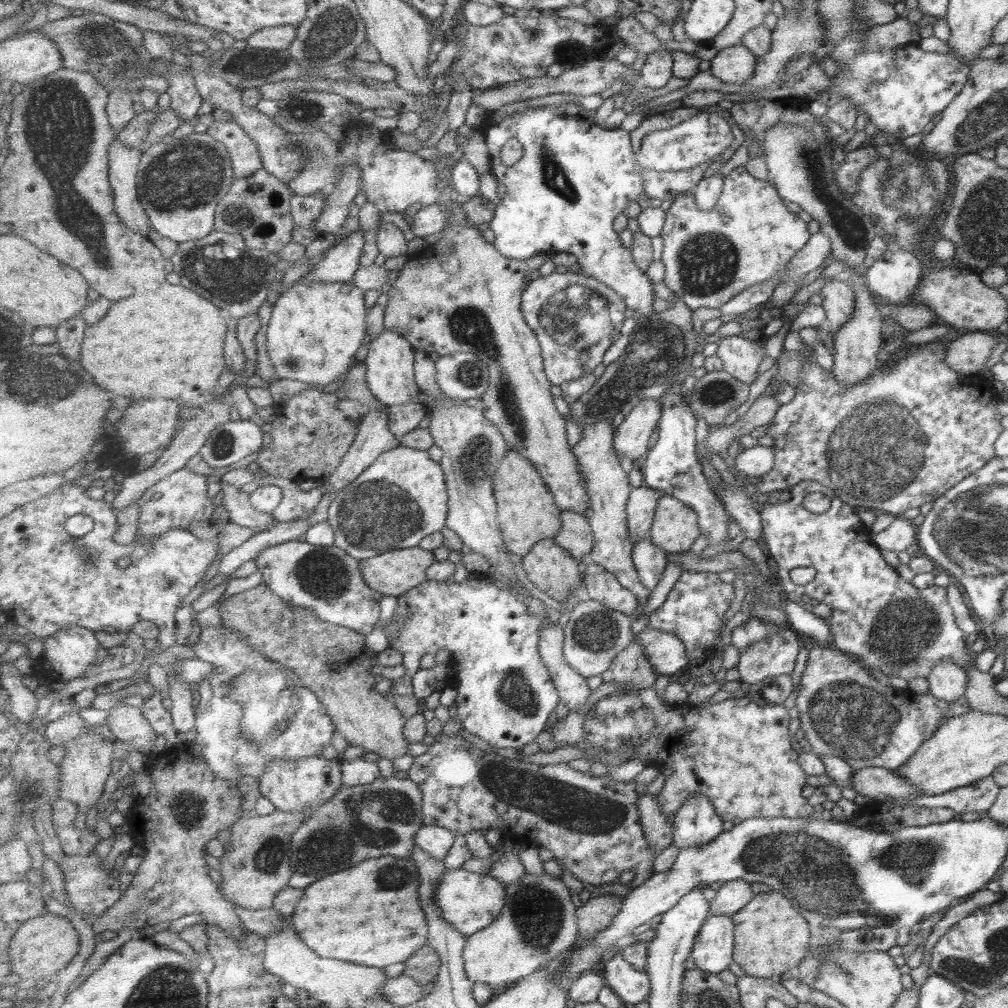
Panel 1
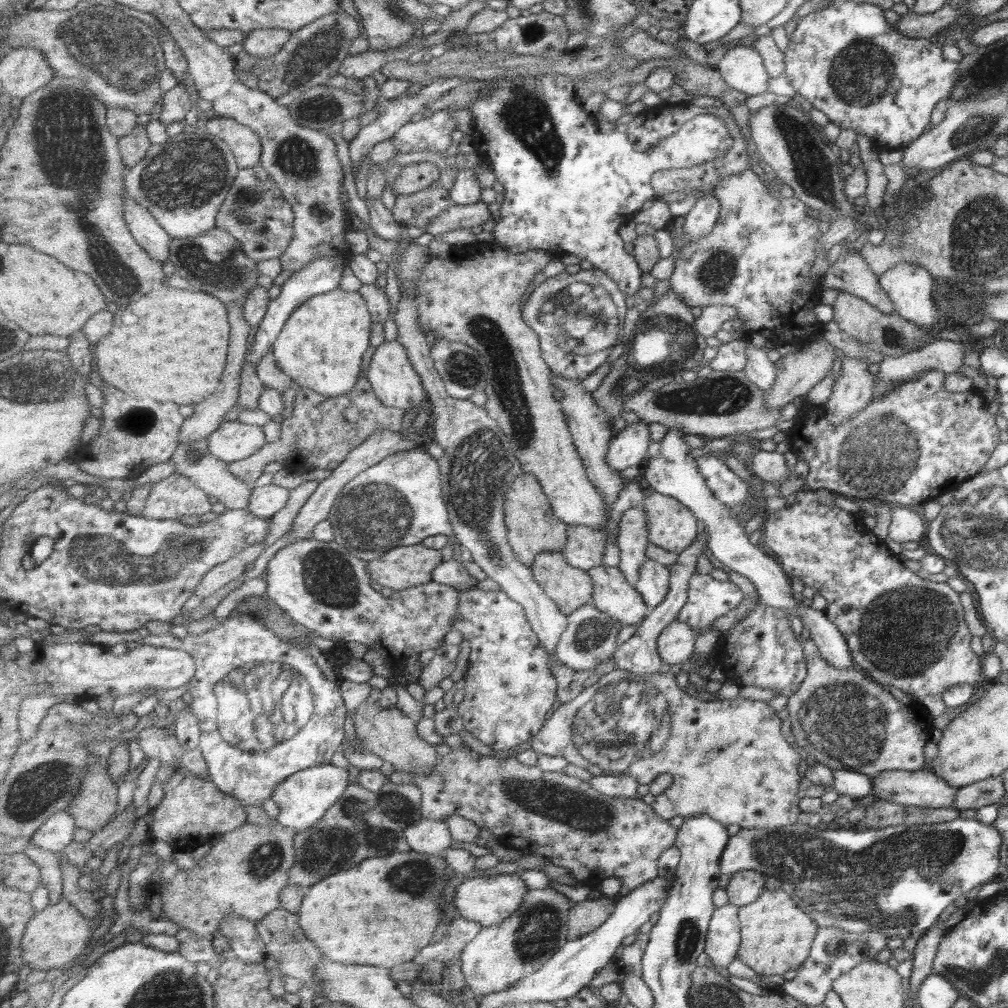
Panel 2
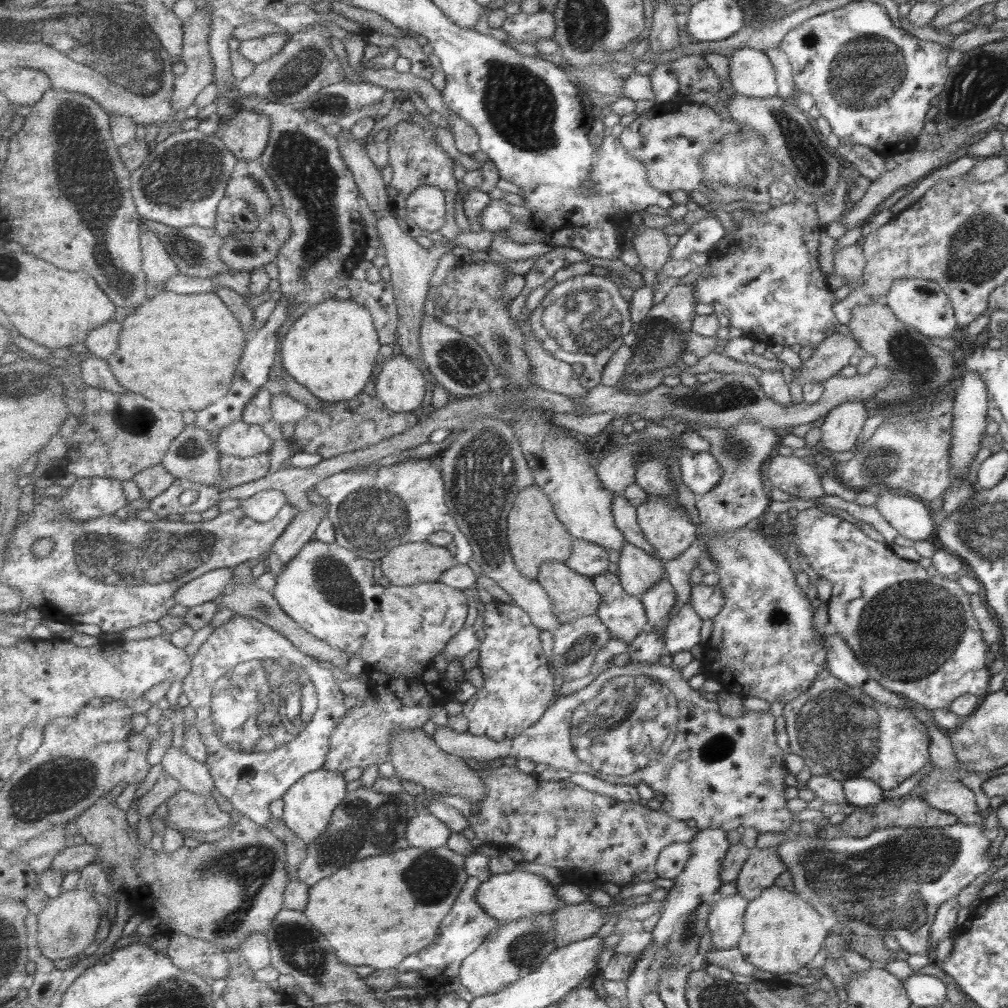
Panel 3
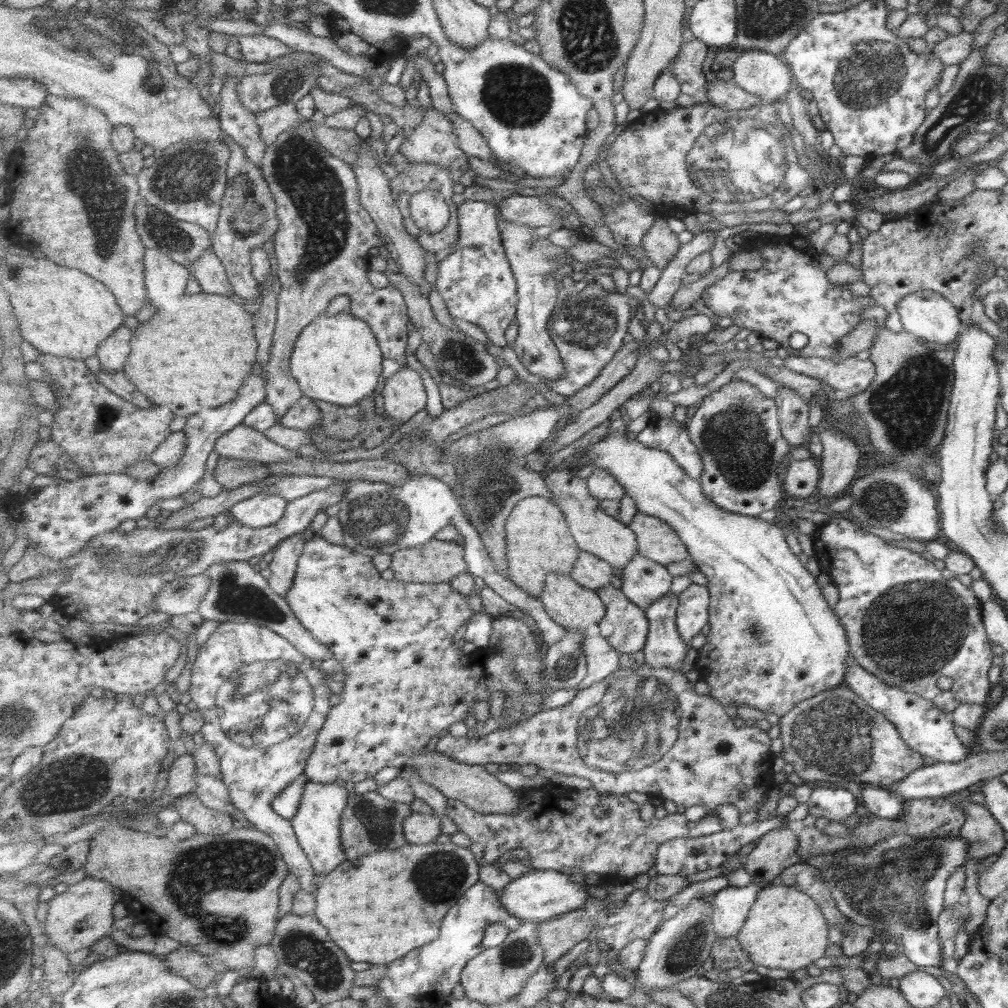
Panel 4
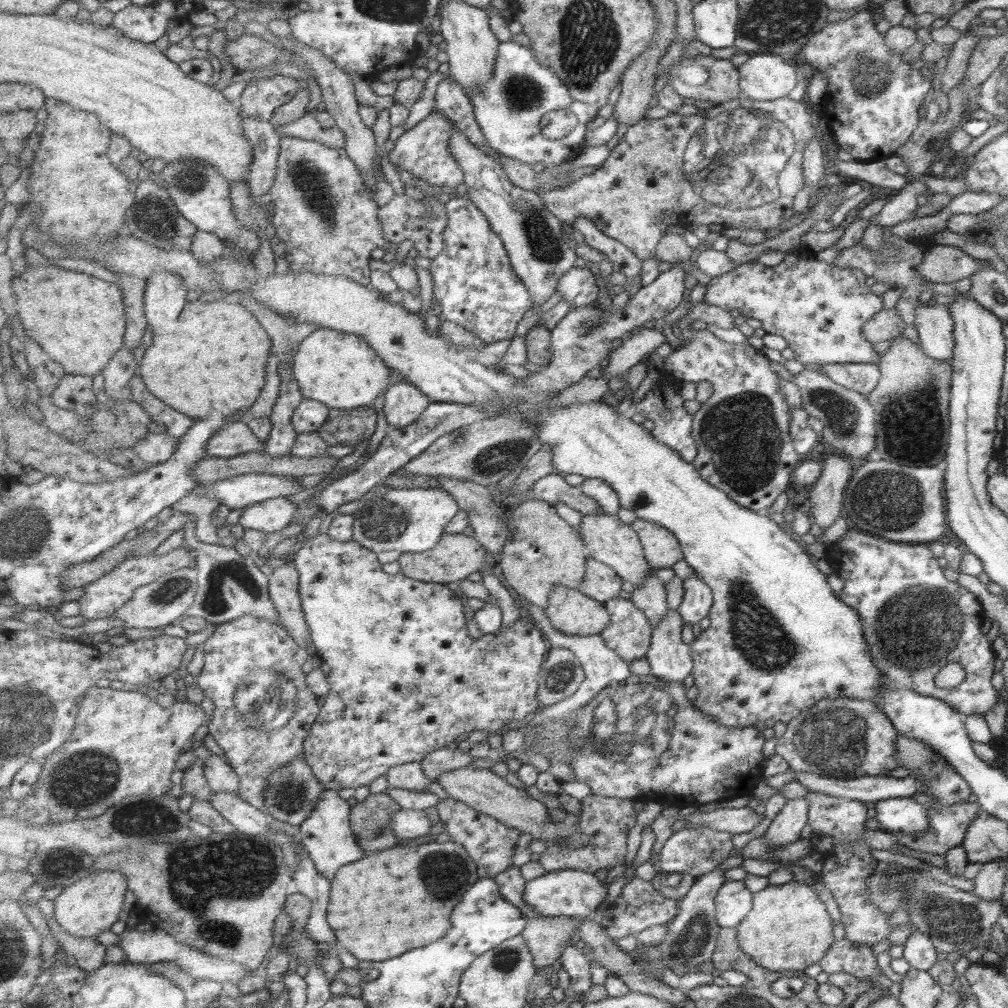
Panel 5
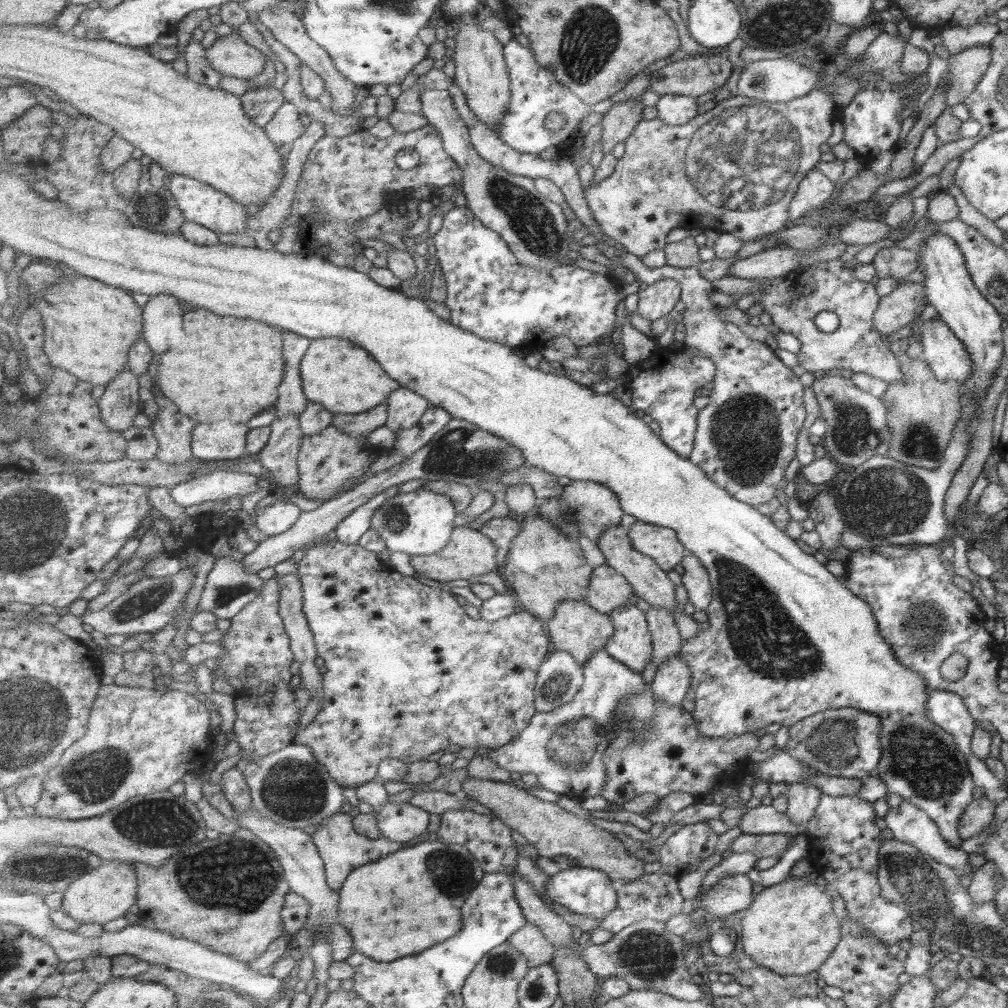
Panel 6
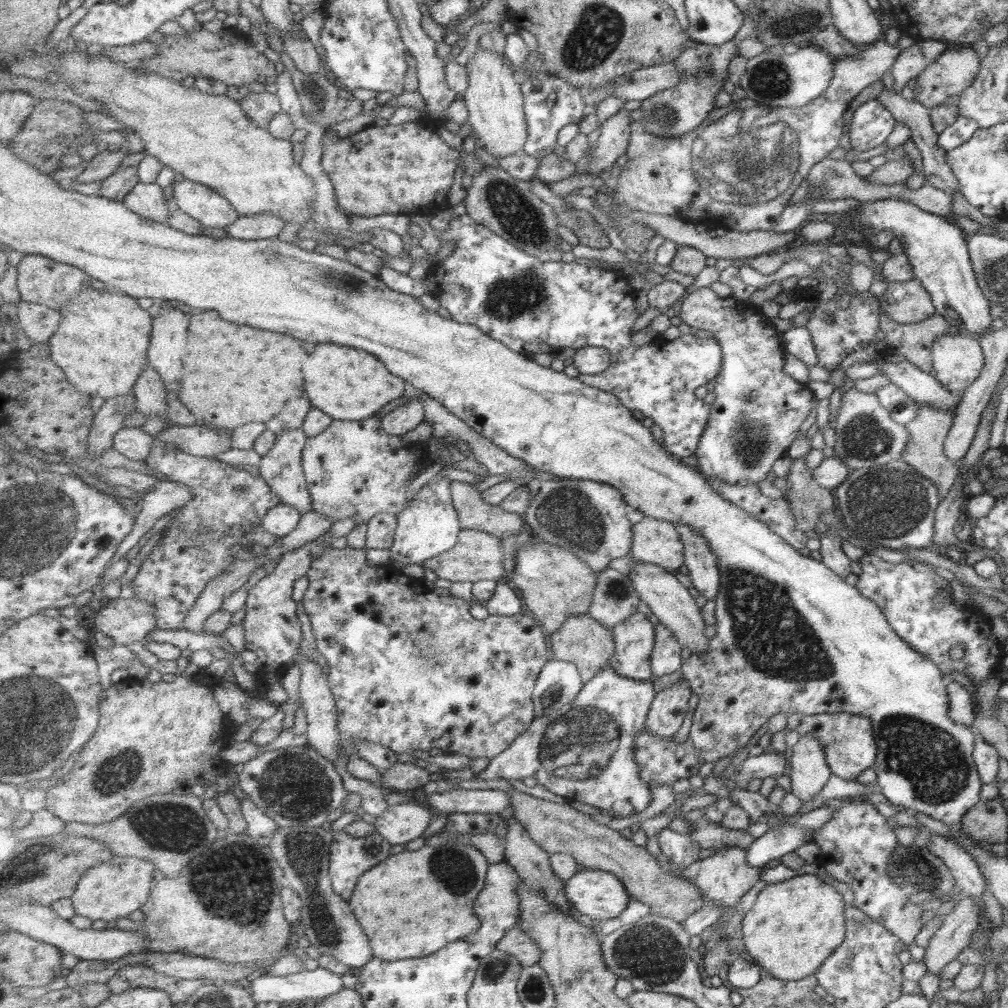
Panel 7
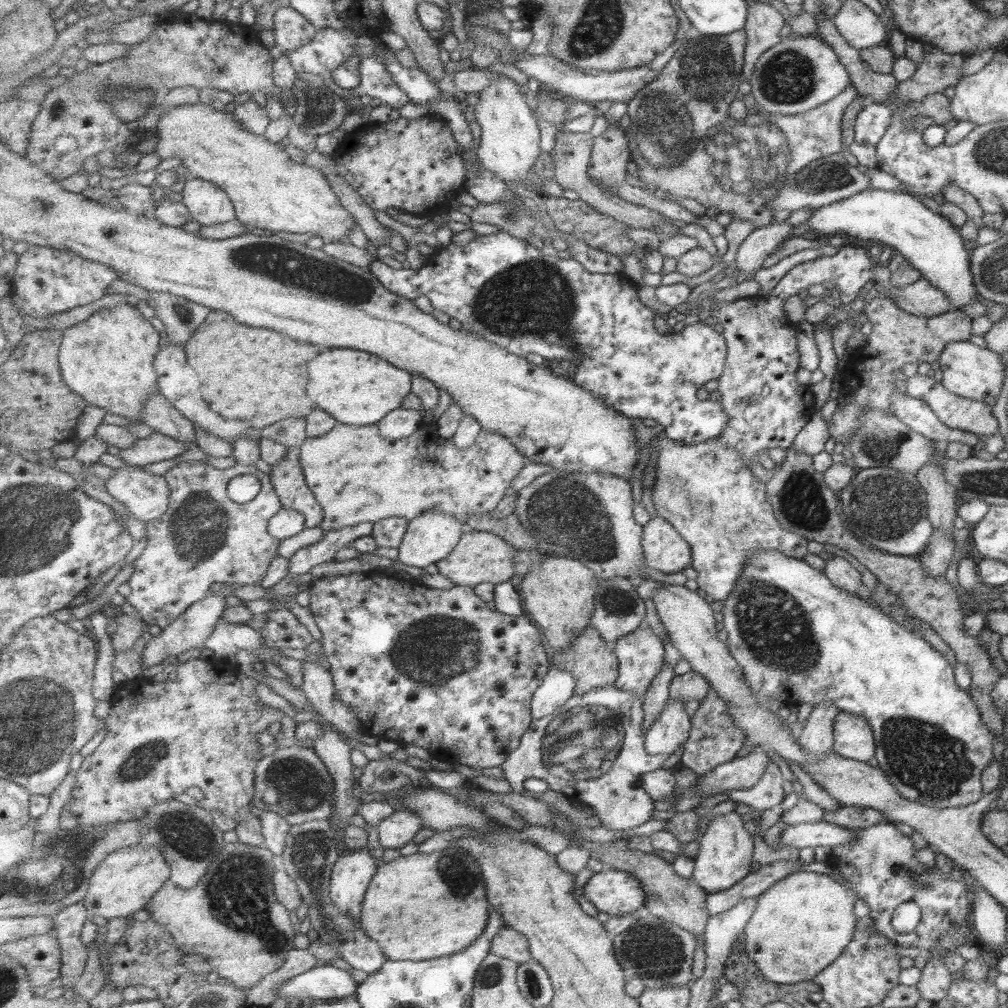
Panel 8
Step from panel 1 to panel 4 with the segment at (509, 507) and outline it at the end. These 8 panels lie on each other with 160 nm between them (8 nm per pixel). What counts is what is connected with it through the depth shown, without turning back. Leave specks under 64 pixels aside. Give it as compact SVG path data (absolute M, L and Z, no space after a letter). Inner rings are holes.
M532 496L519 501L506 524L506 543L511 580L525 592L539 598L551 573L569 575L580 558L580 547L572 535L564 511L551 499Z

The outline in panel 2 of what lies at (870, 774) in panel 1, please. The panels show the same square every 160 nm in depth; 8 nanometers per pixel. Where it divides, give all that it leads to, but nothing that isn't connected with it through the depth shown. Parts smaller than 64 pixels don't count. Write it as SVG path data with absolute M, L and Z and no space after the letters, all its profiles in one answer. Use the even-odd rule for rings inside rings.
M921 768L916 771L904 770L886 770L883 773L877 773L875 776L870 777L872 792L877 799L884 800L885 802L895 803L902 806L913 806L921 808L951 808L953 807L952 800L956 793L957 787L949 786L942 778L935 776L931 771L926 768Z

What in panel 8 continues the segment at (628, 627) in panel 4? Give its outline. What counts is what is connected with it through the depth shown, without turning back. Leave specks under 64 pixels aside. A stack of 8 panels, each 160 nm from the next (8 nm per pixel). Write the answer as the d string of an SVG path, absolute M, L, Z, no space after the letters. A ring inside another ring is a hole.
M637 629L635 633L621 637L612 645L620 659L620 676L617 688L643 697L664 668L664 642L651 630Z

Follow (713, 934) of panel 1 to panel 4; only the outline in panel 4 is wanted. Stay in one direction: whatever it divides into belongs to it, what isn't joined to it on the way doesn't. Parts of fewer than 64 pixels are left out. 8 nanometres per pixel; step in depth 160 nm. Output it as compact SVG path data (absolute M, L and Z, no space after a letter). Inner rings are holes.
M751 883L743 888L729 886L713 897L711 917L719 937L736 937L741 932L748 920L749 910L767 885Z

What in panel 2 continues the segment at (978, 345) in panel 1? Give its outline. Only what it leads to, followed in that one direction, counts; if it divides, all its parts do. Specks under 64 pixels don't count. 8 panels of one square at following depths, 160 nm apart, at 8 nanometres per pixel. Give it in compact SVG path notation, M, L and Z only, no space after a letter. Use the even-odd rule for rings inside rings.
M937 339L921 350L911 351L903 356L884 356L879 362L877 381L890 382L896 386L911 382L921 372L929 370L937 370L945 375L958 373L964 365L965 352L970 349L970 343Z

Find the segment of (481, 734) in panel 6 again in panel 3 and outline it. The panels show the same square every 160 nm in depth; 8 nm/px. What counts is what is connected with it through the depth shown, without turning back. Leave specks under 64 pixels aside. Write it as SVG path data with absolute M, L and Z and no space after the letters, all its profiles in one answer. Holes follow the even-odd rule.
M313 539L301 549L301 552L299 552L297 556L294 556L284 566L284 569L278 575L276 575L276 585L272 591L274 597L279 601L281 608L285 610L285 613L289 614L289 616L297 621L305 630L308 630L317 638L326 640L330 645L347 651L350 656L358 654L365 663L369 664L369 666L373 666L373 668L367 668L369 674L371 674L368 681L368 697L362 700L362 705L357 704L356 707L348 709L348 713L332 736L332 748L329 749L327 762L323 769L338 773L345 772L347 768L353 768L353 766L364 769L367 768L367 766L371 766L371 764L381 766L383 763L389 761L388 758L392 753L392 738L394 734L400 730L421 729L421 726L430 719L431 710L433 710L435 706L443 707L443 704L445 704L447 700L451 698L454 699L455 692L457 691L452 689L451 684L447 682L445 673L441 673L435 668L435 662L433 660L435 660L439 654L443 654L448 642L463 629L463 626L465 626L465 618L467 618L467 614L469 614L469 606L467 606L467 596L465 596L463 590L449 586L441 580L437 582L422 582L409 586L396 586L391 584L391 586L385 588L385 586L377 584L377 579L373 578L373 565L372 559L361 558L355 551L349 550L337 542L326 543Z

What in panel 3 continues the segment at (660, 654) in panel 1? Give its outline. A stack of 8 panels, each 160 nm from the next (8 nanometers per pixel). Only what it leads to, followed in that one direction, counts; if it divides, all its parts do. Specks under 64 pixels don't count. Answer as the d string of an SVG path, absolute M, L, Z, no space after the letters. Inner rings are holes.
M692 602L682 606L679 614L672 617L666 626L665 653L672 656L701 645L703 642L701 627L704 624L705 620L701 619Z

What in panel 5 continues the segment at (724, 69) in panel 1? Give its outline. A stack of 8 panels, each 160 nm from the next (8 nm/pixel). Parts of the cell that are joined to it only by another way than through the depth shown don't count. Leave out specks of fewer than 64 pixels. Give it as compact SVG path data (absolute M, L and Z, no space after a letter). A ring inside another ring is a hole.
M751 54L739 69L741 90L753 100L786 97L801 76L801 72L780 55Z

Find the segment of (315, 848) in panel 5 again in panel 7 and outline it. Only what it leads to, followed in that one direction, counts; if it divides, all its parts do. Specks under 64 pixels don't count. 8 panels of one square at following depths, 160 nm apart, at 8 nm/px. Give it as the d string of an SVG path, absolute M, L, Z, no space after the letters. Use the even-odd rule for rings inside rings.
M344 830L334 831L331 846L330 874L335 893L351 898L357 876L391 857L393 845L378 833L368 838L353 838Z

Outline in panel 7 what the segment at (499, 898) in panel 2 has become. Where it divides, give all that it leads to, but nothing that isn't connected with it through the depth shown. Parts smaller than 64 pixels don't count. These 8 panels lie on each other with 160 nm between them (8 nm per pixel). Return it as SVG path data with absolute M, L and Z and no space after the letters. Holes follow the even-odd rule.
M584 869L569 880L565 888L567 898L576 907L577 914L586 914L594 923L617 918L628 908L632 896L625 884L614 873L605 870Z

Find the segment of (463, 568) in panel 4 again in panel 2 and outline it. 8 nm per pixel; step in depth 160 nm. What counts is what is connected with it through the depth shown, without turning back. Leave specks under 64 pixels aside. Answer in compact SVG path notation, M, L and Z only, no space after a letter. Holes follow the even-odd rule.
M421 543L411 546L398 546L389 550L383 557L368 561L368 571L372 575L372 580L377 584L382 587L386 586L393 591L399 591L431 582L433 571L442 562L441 550L429 548Z

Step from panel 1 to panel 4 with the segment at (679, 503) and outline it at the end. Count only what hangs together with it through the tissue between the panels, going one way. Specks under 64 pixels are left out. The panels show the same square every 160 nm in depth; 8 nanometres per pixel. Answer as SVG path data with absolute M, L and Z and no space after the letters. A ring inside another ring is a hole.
M637 510L629 524L638 538L638 552L667 566L691 558L688 546L678 532L661 518Z

